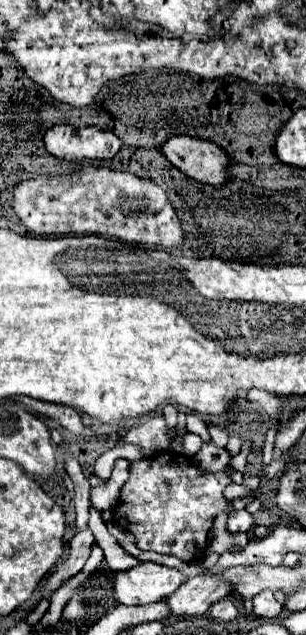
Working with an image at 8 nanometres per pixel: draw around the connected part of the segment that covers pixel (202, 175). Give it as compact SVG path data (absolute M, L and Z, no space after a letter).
M172 135L162 143L162 153L168 157L172 165L184 171L188 177L222 185L226 181L228 157L216 143L190 135Z

